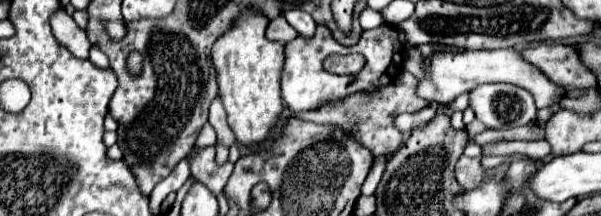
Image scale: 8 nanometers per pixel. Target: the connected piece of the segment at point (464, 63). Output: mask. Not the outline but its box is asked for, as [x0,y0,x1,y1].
[418,49,564,109]

